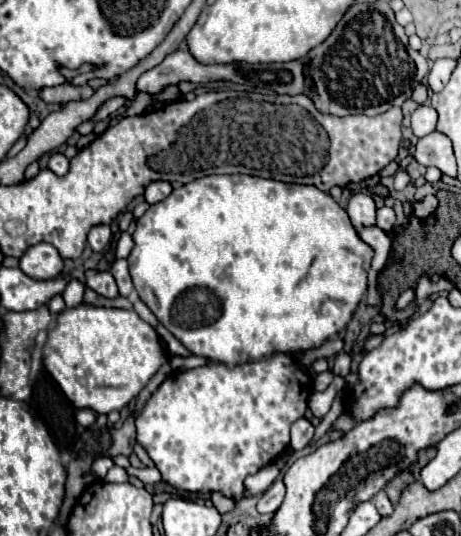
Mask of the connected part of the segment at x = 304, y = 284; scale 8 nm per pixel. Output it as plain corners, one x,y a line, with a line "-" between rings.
211,175
211,177
191,181
187,185
181,185
179,189
173,189
173,193
167,199
151,205
145,211
145,215
141,219
137,219
137,229
133,233
133,241
135,241
135,245
133,245
127,261
129,261
133,285
139,291
139,297
157,315
157,319
193,355
209,357
211,361
217,361
223,365
247,363
253,359
267,357
271,353
307,351
307,349
319,347
331,335
337,335
341,329
345,329
345,325
343,325
343,297
347,297
347,321
349,321
355,307
363,299
365,289
367,289
367,271
369,271
371,257
373,257
373,249
357,237
357,233
353,231
353,227
349,223
345,209
341,209
329,193
323,193
321,189
317,189
313,185
295,185
295,183
261,179
261,177
253,177
253,175

